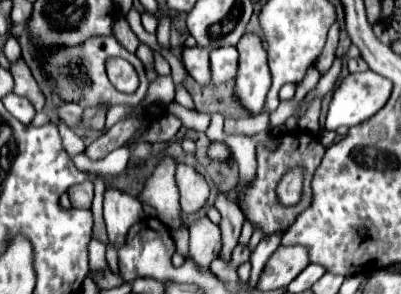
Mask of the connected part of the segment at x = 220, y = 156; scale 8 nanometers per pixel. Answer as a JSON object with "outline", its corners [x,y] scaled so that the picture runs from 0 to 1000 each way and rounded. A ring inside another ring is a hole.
{"outline":[[[524,483],[519,497],[519,537],[549,565],[569,565],[574,544],[579,544],[579,524],[574,524],[574,503],[559,490],[559,483]]]}

